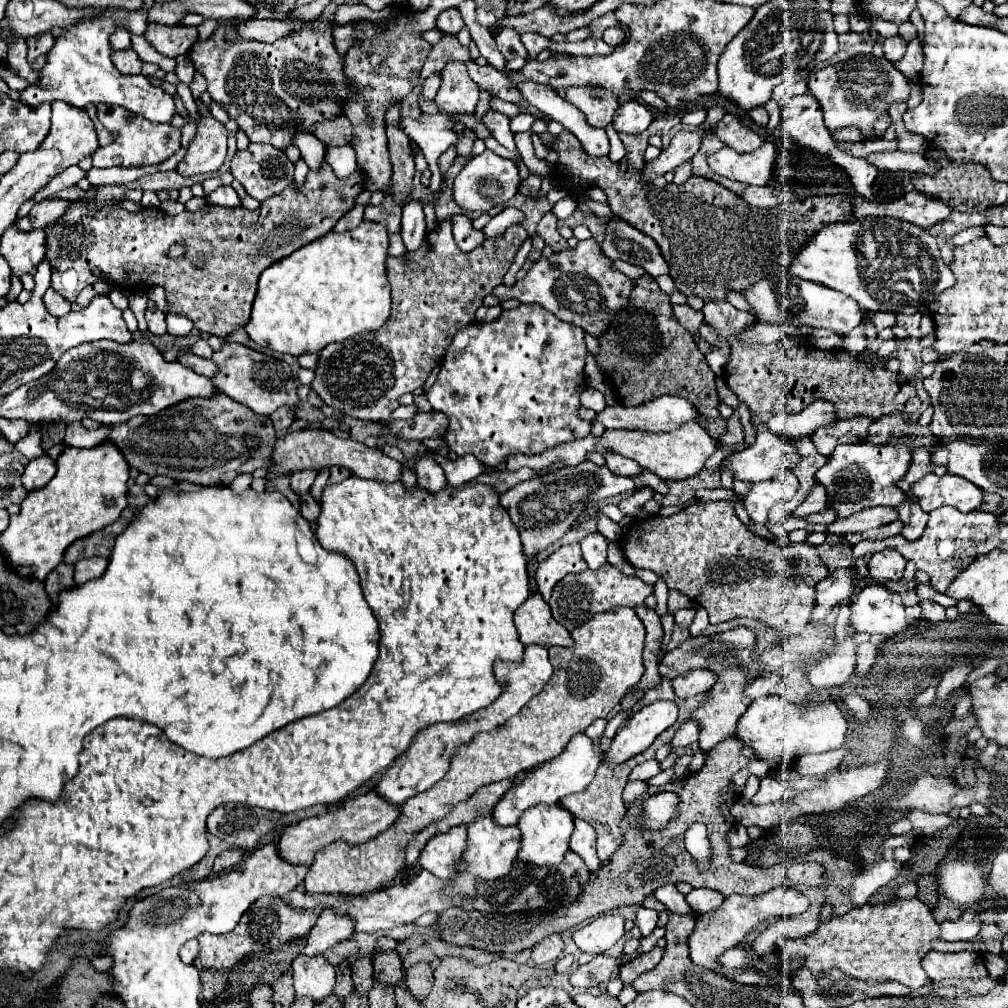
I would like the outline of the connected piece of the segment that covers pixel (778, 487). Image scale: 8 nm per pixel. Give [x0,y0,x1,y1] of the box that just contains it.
[743,480,795,524]

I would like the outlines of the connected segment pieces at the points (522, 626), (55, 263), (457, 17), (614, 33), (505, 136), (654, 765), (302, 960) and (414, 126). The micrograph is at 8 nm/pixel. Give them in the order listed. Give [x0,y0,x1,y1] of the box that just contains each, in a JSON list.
[[515,592,573,648],[45,160,365,340],[437,8,463,34],[603,26,625,46],[483,110,513,152],[631,760,661,780],[291,954,335,1002],[399,114,457,192]]

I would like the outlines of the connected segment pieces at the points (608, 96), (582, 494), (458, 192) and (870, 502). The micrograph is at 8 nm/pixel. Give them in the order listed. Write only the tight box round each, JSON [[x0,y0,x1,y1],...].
[[567,86,621,126],[501,462,667,558],[453,150,521,212],[815,442,911,518]]

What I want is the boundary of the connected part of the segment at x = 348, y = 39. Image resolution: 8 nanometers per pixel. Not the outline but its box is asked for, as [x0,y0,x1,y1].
[333,22,355,58]

